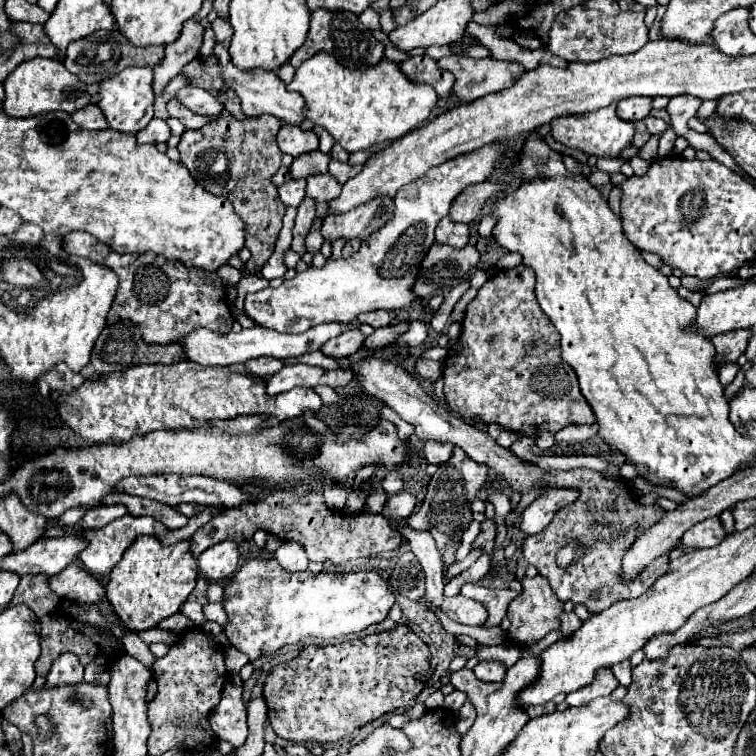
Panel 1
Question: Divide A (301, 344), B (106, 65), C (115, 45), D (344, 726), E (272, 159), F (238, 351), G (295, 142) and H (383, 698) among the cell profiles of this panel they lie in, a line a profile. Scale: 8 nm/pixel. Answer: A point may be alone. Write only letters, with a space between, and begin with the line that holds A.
A F
B C
D H
E
G

